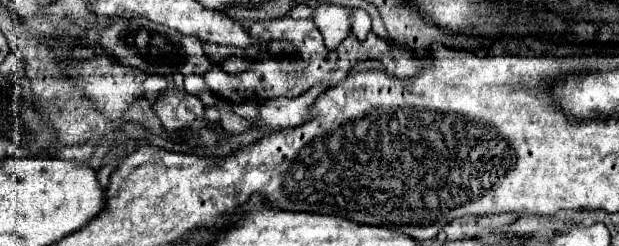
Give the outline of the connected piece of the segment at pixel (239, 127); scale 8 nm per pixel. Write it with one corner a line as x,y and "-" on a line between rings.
223,101
219,102
213,106
219,111
221,119
220,123
222,127
232,133
243,133
250,130
250,121
238,116
232,109
232,106

